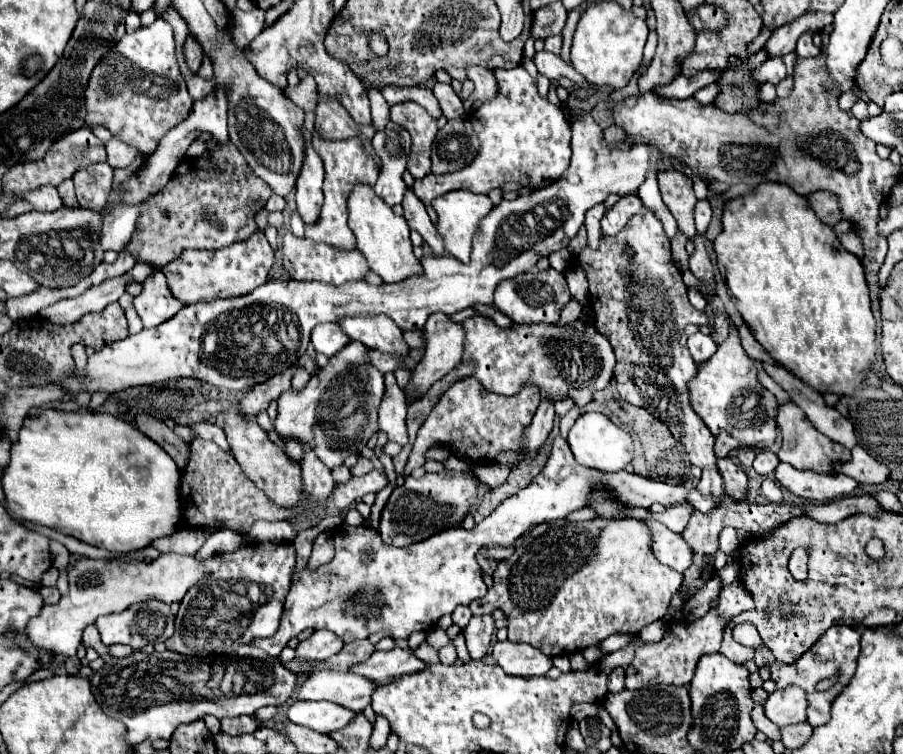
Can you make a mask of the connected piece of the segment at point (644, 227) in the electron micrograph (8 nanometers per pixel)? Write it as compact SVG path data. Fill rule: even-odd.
M643 206L641 212L634 215L616 237L602 237L598 249L586 245L578 253L576 265L586 271L590 283L590 307L592 307L594 325L608 337L614 349L616 355L614 379L618 383L620 397L636 407L644 407L662 423L666 423L670 433L686 447L692 465L698 465L702 469L702 477L698 483L698 489L702 493L726 493L722 477L716 469L714 435L706 429L704 421L690 409L688 403L686 383L690 381L690 377L694 377L696 363L690 355L686 355L686 349L680 347L678 343L678 337L682 335L688 323L710 325L710 321L704 311L694 309L688 301L686 285L682 283L680 269L672 261L670 239L666 237L662 223L656 219L654 213ZM630 311L636 313L638 317L636 321L630 321Z

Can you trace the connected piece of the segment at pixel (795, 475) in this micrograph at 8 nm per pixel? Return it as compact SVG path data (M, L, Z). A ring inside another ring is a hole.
M780 463L774 475L776 475L776 481L790 493L816 503L824 503L824 501L848 495L858 487L858 481L848 475L800 471L788 463Z

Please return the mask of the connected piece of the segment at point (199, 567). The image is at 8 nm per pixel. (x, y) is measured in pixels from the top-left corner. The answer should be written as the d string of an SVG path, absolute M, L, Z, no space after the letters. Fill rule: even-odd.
M166 553L152 563L144 561L118 561L118 559L80 559L74 569L68 573L70 591L58 601L58 605L44 605L40 615L32 617L26 625L26 635L30 643L52 655L76 655L82 631L86 625L94 623L100 615L120 613L122 609L140 603L158 599L168 605L180 603L186 591L204 577L204 559L196 553L178 555Z

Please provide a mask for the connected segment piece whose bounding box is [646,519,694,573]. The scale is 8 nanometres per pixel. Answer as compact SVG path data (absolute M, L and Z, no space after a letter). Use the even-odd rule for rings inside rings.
M648 519L646 523L650 523L650 527L654 529L654 555L658 557L658 561L678 573L684 573L694 559L692 547L682 539L680 533L670 531L666 525L654 519Z

